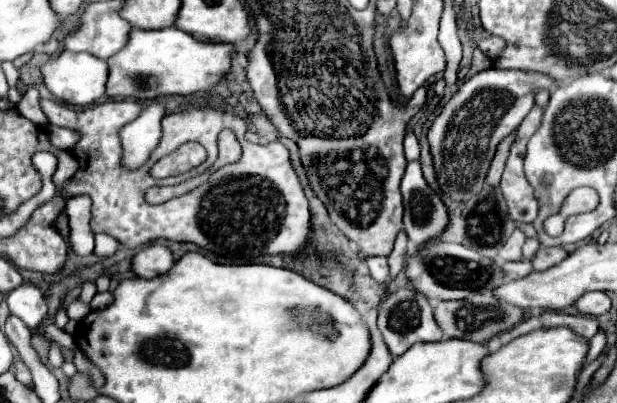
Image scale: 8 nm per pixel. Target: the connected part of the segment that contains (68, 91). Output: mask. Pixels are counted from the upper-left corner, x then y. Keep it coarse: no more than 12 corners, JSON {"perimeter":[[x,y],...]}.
{"perimeter":[[88,52],[42,64],[46,88],[86,106],[106,92],[108,66]]}

